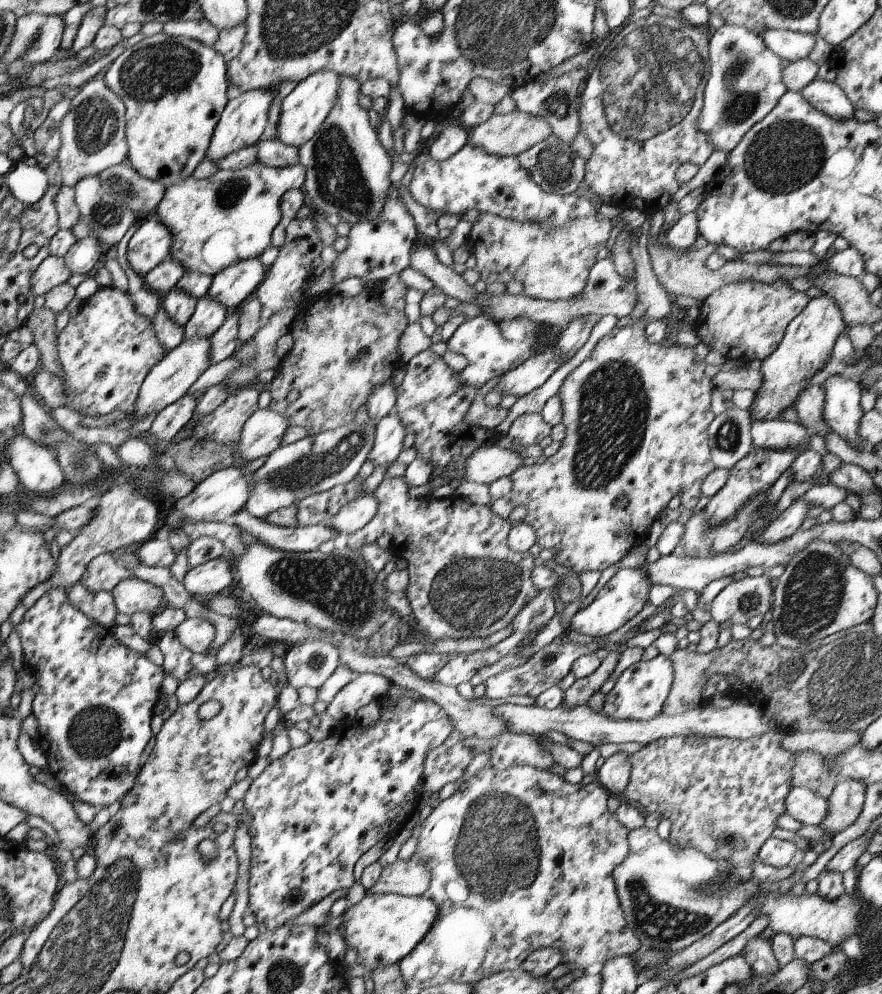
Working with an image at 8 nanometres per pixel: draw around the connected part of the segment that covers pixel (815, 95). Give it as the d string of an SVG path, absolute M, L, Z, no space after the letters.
M815 78L801 90L803 98L817 110L837 118L837 120L849 120L853 118L853 104L845 96L843 88L839 88L835 82L825 82L821 78Z

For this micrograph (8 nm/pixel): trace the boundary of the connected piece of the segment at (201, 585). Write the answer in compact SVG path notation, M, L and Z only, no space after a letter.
M225 554L221 558L209 560L197 568L191 568L185 574L183 586L189 592L189 596L217 596L221 594L223 588L227 588L233 580L233 572L231 572L233 564L231 564L231 556Z

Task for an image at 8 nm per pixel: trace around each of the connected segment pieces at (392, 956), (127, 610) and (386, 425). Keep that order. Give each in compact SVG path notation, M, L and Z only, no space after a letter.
M371 894L343 912L343 940L347 948L355 950L357 962L371 974L377 968L399 964L427 934L437 916L437 904L427 896L397 896L397 894Z
M131 576L129 580L121 580L117 582L117 586L111 590L117 614L151 614L161 598L163 598L163 588L153 586L149 582L143 582L135 576Z
M391 410L383 420L375 422L375 442L367 454L367 460L371 460L375 468L377 466L385 468L393 464L399 452L405 448L403 440L405 440L405 428L395 410Z

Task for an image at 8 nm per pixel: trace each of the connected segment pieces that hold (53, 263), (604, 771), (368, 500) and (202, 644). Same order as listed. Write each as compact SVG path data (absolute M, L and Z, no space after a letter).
M47 256L37 268L31 278L31 292L33 296L45 296L55 286L65 284L71 278L71 272L65 266L63 258Z
M617 752L605 760L605 764L595 772L595 782L599 782L609 796L619 796L625 792L631 776L631 764L627 752Z
M371 494L357 496L351 502L343 504L327 526L335 534L355 534L357 530L361 530L365 524L373 520L375 510L377 510L377 500Z
M185 618L175 630L173 638L193 654L201 654L209 648L215 636L215 628L205 618Z

